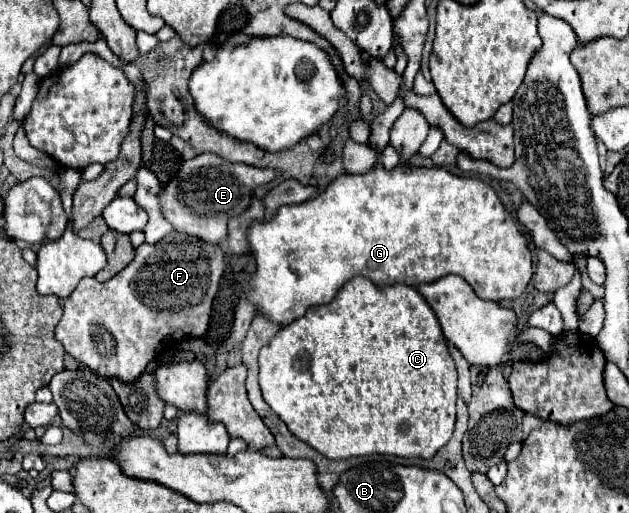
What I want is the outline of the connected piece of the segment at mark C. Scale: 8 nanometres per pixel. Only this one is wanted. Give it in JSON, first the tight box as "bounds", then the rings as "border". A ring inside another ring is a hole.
{"bounds":[259,276,457,460],"border":[[[355,276],[345,286],[339,288],[335,298],[323,306],[311,306],[305,316],[299,320],[283,326],[273,340],[261,350],[259,354],[259,386],[263,392],[265,402],[271,410],[287,424],[287,428],[305,444],[321,452],[331,460],[345,460],[353,456],[367,456],[367,454],[393,454],[405,458],[431,458],[435,452],[445,446],[453,434],[455,426],[455,398],[457,398],[457,370],[447,350],[445,336],[441,332],[439,320],[427,300],[407,284],[393,284],[393,286],[377,286],[363,276]]]}

